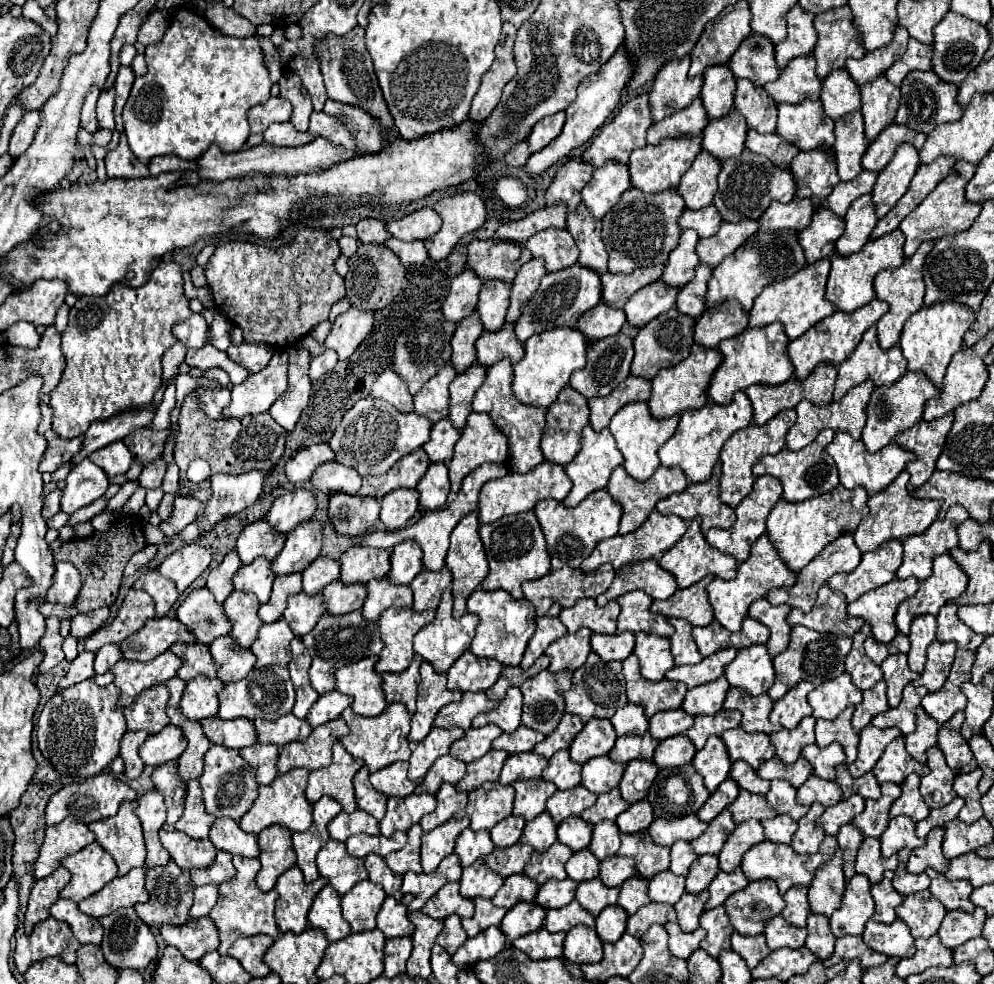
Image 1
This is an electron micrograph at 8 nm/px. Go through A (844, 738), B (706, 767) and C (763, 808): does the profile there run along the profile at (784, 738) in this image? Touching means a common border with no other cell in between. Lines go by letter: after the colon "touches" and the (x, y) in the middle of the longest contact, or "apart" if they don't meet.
A: touches (814, 731)
B: apart
C: apart

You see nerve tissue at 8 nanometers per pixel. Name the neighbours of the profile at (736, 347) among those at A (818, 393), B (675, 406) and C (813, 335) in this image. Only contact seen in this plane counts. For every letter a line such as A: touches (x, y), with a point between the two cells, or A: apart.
A: touches (768, 384)
B: touches (714, 373)
C: touches (790, 359)

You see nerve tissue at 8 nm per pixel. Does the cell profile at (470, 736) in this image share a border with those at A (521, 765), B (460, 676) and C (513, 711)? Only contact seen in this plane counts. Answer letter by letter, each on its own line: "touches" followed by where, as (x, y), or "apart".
A: apart
B: apart
C: touches (489, 723)

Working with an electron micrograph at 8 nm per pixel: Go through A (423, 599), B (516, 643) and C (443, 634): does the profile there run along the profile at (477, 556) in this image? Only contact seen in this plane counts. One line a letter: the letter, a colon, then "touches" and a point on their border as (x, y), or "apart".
A: touches (450, 573)
B: touches (468, 598)
C: touches (453, 605)

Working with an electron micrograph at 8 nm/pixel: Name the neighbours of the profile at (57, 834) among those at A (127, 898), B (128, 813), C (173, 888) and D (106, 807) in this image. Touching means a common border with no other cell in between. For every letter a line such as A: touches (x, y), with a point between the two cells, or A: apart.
A: apart
B: touches (92, 832)
C: apart
D: touches (68, 817)

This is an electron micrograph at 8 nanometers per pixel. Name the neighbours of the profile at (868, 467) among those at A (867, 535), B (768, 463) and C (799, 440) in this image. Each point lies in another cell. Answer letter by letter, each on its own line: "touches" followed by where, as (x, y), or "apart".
A: touches (889, 483)
B: touches (832, 458)
C: touches (848, 433)

